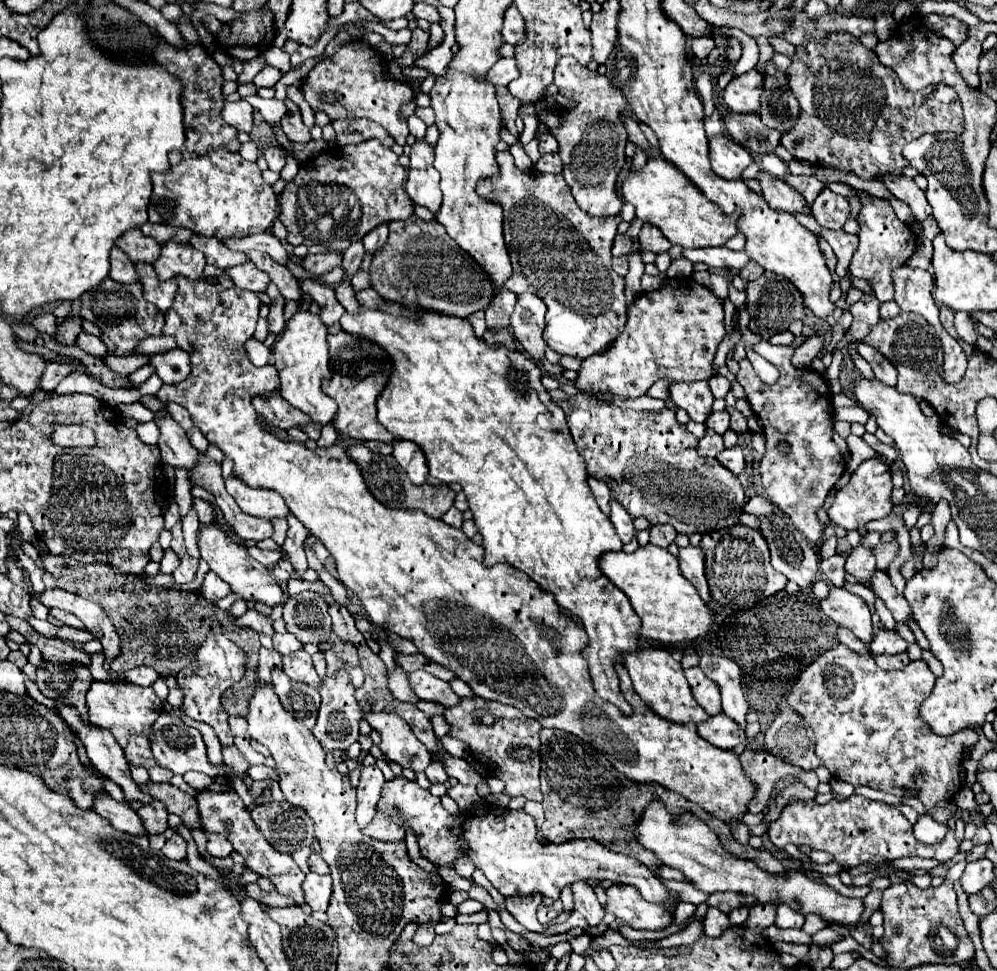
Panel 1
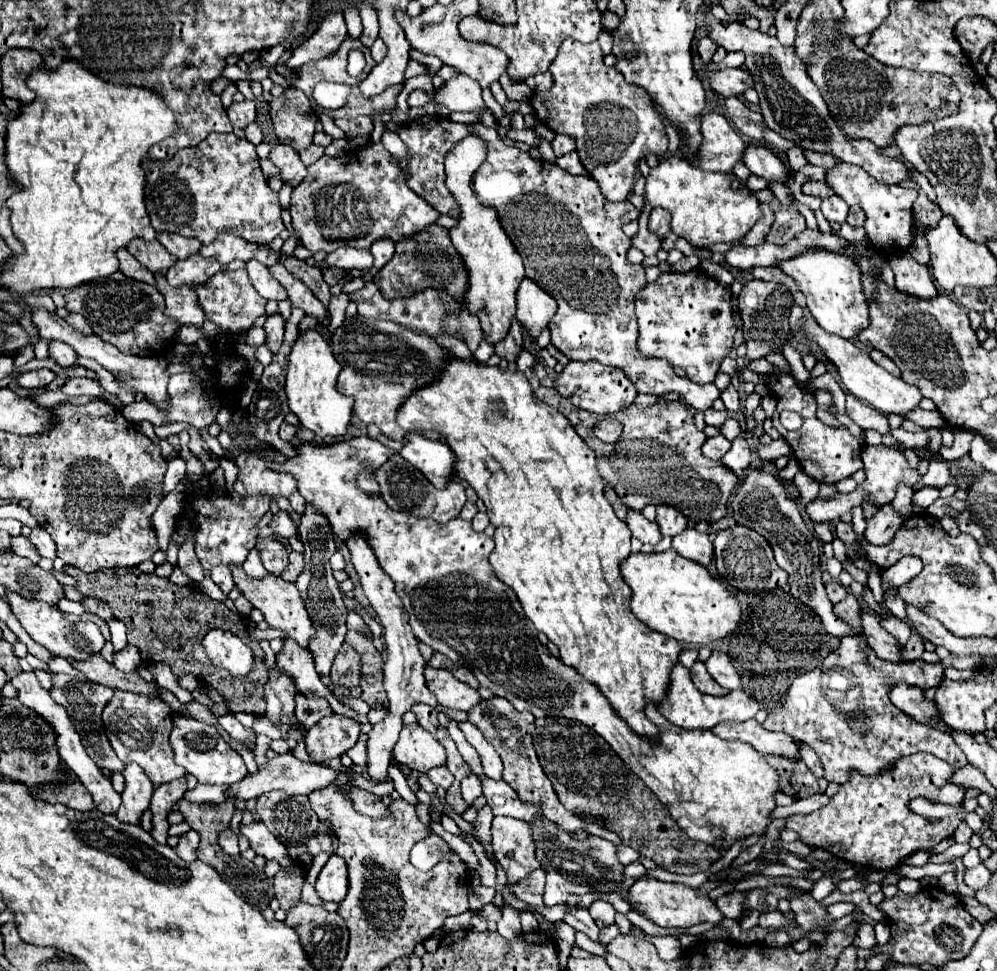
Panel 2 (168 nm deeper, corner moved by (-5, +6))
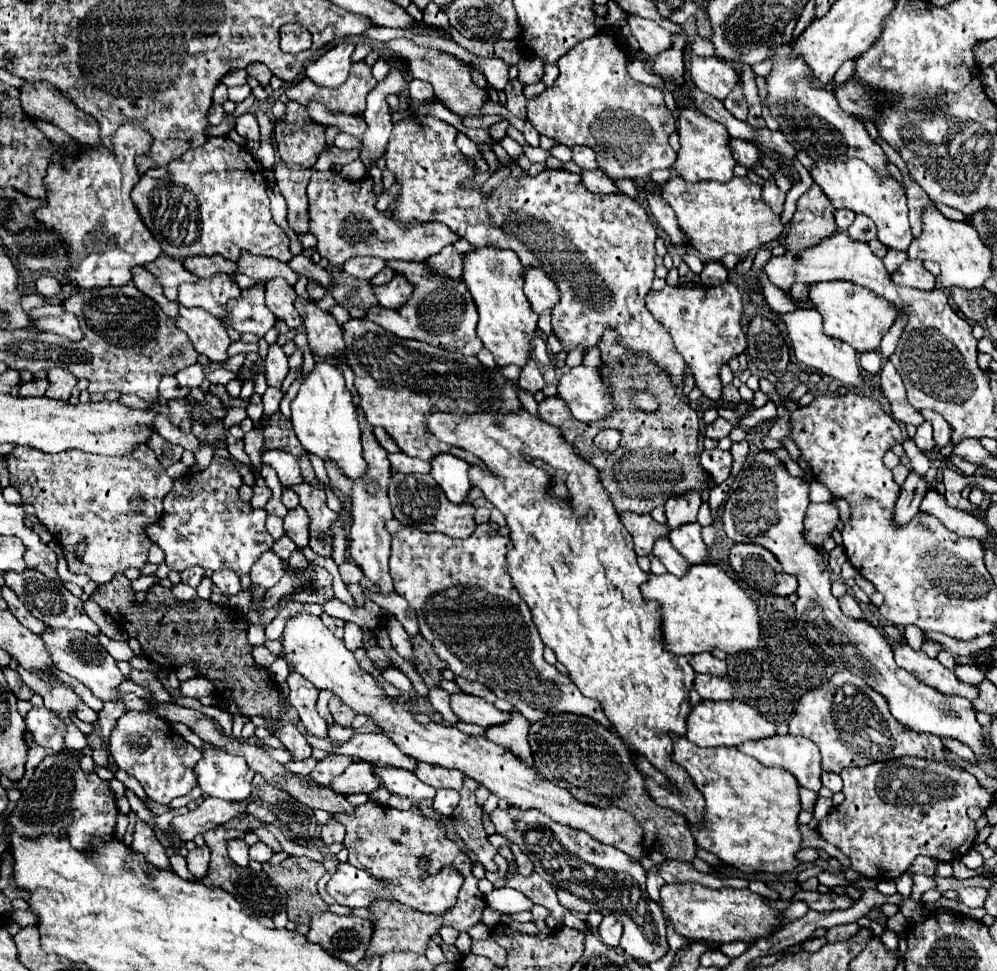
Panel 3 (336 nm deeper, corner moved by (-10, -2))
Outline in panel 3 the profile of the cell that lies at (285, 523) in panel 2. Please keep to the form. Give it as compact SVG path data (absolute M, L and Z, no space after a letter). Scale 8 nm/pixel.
M297 506L287 512L285 534L297 544L297 548L305 548L309 544L309 516L303 506Z

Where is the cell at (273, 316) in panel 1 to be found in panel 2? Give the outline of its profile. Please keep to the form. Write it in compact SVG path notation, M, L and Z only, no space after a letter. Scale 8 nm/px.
M276 312L276 314L268 316L264 330L266 330L266 346L276 354L280 344L282 344L282 338L284 338L284 318L282 318L282 314Z

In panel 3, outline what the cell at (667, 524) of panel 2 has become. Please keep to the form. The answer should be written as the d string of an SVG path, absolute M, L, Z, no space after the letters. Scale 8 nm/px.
M691 490L685 492L681 496L673 496L665 502L665 514L667 514L667 526L675 528L675 526L683 526L687 522L695 522L697 520L697 512L701 506L701 496Z

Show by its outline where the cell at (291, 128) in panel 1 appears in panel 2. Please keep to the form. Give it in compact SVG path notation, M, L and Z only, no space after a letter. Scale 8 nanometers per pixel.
M286 88L282 96L270 102L270 114L280 142L290 144L294 150L304 150L312 144L318 116L302 90Z

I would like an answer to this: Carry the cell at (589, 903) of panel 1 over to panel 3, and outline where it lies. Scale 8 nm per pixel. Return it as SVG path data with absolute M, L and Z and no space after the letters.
M605 916L603 922L599 924L599 936L611 948L619 948L621 932L623 932L623 924L615 916Z

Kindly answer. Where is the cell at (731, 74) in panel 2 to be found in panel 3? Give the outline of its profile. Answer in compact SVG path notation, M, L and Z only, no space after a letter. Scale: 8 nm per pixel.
M691 54L689 72L695 86L717 100L723 100L735 88L735 82L739 82L737 72L727 62L719 62L715 56L703 58Z

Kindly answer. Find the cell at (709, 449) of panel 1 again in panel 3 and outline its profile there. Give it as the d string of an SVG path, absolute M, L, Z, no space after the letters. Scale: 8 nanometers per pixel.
M719 448L713 450L703 450L699 454L699 462L703 466L703 470L711 476L711 488L725 482L727 476L731 474L731 452L723 452Z

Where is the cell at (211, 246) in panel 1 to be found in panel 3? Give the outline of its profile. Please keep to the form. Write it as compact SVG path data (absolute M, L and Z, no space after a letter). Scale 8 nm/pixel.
M243 254L237 266L241 274L247 274L257 282L267 282L273 278L285 278L291 286L297 282L297 274L287 264L275 262L275 258L257 258L251 254Z

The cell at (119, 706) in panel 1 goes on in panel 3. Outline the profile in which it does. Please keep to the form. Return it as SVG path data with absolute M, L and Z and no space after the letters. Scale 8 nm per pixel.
M123 714L111 732L109 748L119 768L141 782L149 800L169 804L173 798L185 796L193 786L197 786L197 774L193 768L203 758L201 750L185 742L179 734L173 734L169 724L155 714Z

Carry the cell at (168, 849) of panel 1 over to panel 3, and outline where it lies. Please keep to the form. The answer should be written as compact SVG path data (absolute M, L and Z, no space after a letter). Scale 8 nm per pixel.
M207 846L191 850L187 854L187 868L189 868L189 872L193 876L197 876L197 878L203 878L205 872L207 872L207 866L209 866L209 858L211 858L211 854L209 854Z

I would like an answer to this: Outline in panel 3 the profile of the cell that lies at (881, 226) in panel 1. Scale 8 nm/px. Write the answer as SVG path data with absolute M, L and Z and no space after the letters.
M849 158L847 162L815 162L809 174L815 184L821 186L835 208L849 208L855 214L869 216L877 226L877 238L887 248L907 250L913 240L907 218L907 200L903 186L893 176L879 176L869 164L857 158Z

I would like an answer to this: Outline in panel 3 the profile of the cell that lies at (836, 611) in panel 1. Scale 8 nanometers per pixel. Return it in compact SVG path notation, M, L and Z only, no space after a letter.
M895 646L895 662L899 662L901 668L911 672L915 678L927 682L929 686L935 686L941 694L949 696L963 696L967 700L977 698L979 690L973 684L961 682L953 670L947 670L937 660L929 658L925 652L915 652L909 646Z

